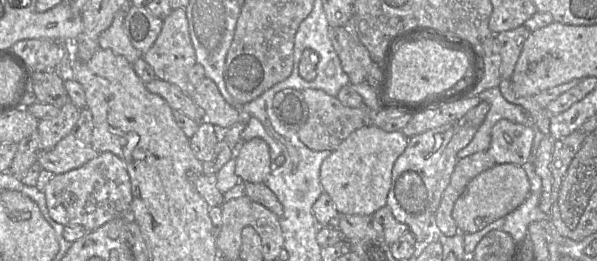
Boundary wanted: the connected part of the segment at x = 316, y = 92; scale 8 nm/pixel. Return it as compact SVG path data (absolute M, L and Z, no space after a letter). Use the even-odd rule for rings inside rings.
M308 88L301 92L308 106L309 117L306 124L297 131L297 135L313 151L333 151L354 131L373 125L372 118L377 111L367 105L361 109L344 106L337 97L320 89Z

